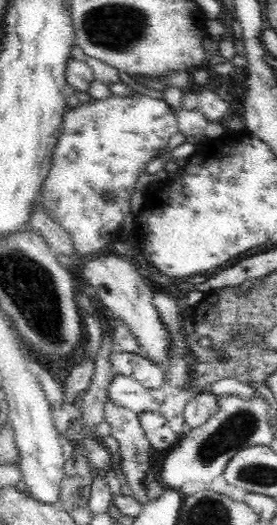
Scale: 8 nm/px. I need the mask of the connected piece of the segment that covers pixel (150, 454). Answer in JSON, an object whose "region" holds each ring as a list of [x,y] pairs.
{"region":[[[108,397],[104,402],[104,422],[110,425],[112,428],[110,435],[120,444],[118,453],[122,460],[122,471],[126,476],[128,487],[130,487],[134,499],[146,508],[150,501],[155,501],[160,495],[163,495],[167,487],[163,486],[163,482],[160,481],[159,459],[154,458],[156,451],[151,447],[145,435],[140,417],[126,407],[116,406]]]}

